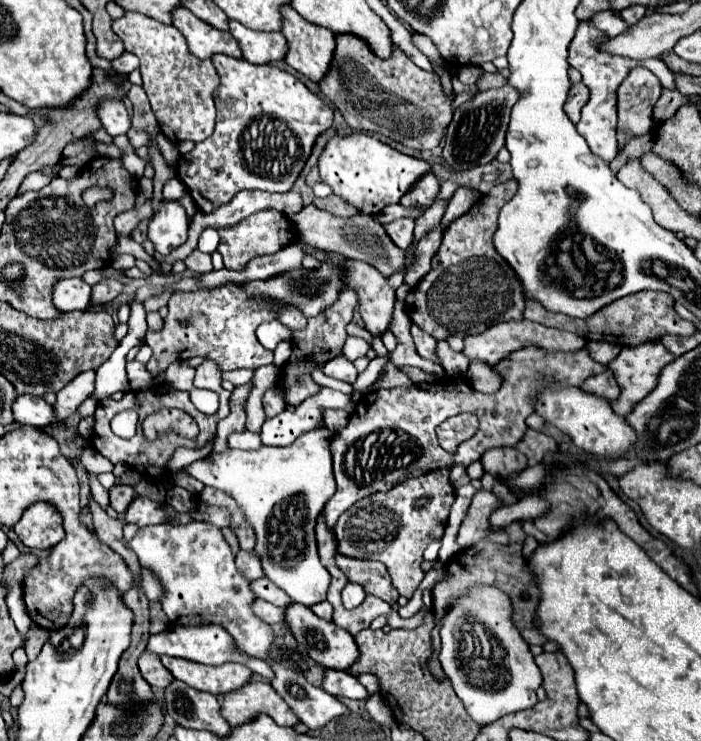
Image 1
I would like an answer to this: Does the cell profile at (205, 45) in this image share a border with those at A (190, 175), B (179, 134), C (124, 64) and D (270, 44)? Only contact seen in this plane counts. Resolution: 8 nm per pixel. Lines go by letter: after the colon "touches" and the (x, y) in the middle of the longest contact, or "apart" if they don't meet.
A: touches (225, 54)
B: touches (187, 44)
C: apart
D: touches (236, 42)

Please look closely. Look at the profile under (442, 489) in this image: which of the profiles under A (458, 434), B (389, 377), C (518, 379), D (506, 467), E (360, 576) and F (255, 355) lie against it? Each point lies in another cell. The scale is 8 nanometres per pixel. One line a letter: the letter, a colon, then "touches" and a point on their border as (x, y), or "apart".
A: apart
B: apart
C: touches (387, 490)
D: apart
E: touches (374, 560)
F: apart

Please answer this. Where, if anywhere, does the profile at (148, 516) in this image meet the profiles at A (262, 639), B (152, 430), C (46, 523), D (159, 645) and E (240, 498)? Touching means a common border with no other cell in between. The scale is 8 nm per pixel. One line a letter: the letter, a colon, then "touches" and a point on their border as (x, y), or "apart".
A: touches (154, 524)
B: apart
C: apart
D: apart
E: apart

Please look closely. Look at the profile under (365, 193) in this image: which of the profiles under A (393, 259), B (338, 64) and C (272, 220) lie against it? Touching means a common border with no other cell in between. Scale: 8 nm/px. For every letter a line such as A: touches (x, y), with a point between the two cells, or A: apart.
A: touches (368, 214)
B: touches (367, 133)
C: apart

